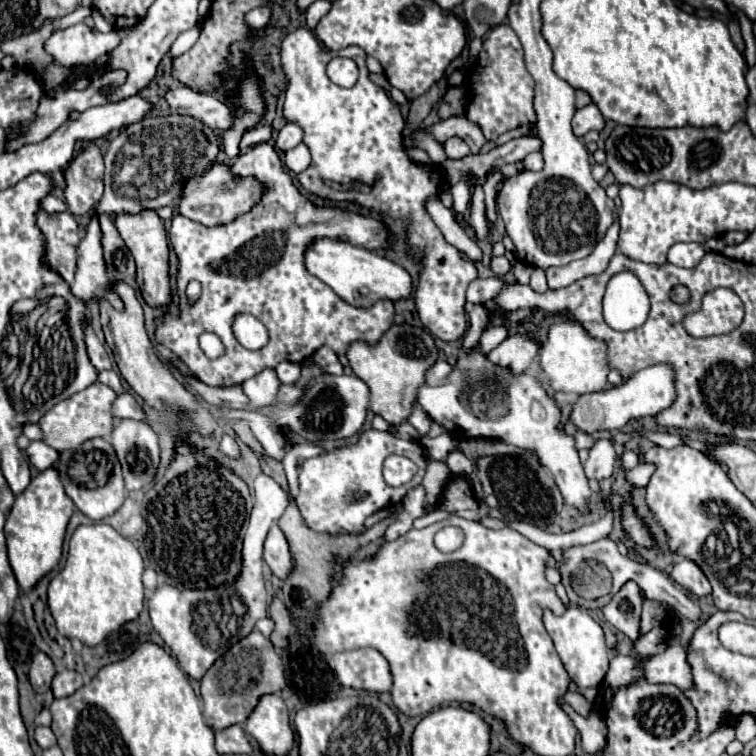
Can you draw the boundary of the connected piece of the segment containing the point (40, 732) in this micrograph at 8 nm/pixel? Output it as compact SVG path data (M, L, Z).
M39 726L35 729L34 739L42 748L49 748L57 744L57 739L50 727Z

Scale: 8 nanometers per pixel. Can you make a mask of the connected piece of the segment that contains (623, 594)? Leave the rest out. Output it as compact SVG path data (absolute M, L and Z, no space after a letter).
M626 582L624 588L612 598L608 606L604 606L606 620L626 634L630 640L640 638L640 614L642 614L644 596L636 582Z

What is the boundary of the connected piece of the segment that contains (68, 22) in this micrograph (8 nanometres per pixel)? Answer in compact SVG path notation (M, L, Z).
M78 7L74 12L72 12L69 15L66 15L65 17L61 18L57 22L57 28L64 29L69 26L72 26L72 24L76 24L79 22L84 22L84 20L91 16L91 9L87 7Z

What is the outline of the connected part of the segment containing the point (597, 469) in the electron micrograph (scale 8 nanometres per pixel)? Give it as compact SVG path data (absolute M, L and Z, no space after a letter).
M600 438L596 440L596 444L590 448L590 456L584 464L586 476L588 478L608 478L614 472L614 462L616 462L616 452L614 452L614 444L608 438Z

